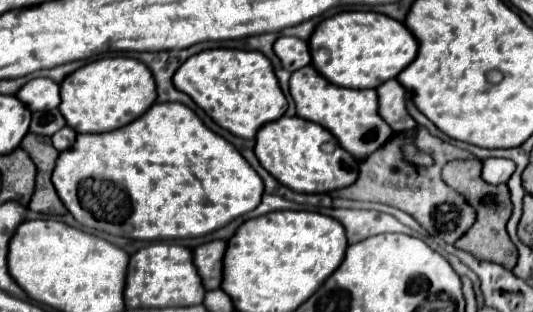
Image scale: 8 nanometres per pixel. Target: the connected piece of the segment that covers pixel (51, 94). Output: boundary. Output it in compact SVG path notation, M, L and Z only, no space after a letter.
M34 78L18 90L18 100L24 102L32 112L52 110L60 104L60 86L50 78Z

